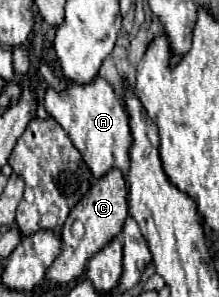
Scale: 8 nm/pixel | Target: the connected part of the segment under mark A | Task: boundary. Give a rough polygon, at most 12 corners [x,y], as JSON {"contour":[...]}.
{"contour":[[104,77],[50,87],[44,107],[94,179],[124,177],[134,143]]}

